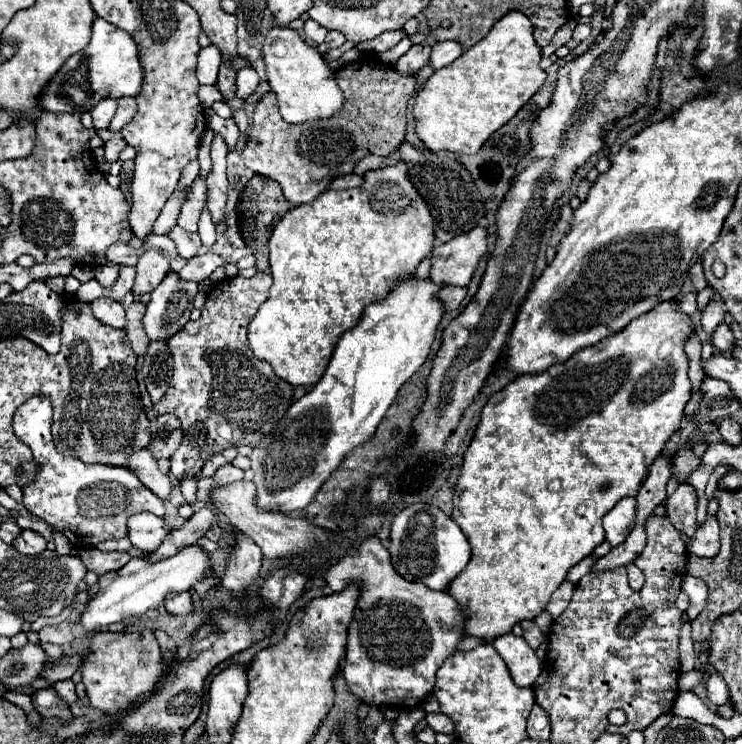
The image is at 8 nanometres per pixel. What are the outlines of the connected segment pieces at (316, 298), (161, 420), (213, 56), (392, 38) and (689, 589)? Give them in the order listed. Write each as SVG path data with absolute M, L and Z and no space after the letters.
M400 162L396 166L388 166L388 168L382 168L382 170L370 170L364 174L364 186L360 188L350 188L350 190L330 190L326 192L326 196L318 196L314 198L314 202L306 204L306 206L296 206L292 208L272 230L270 234L270 272L272 272L272 278L274 278L274 284L270 288L270 298L264 302L264 306L260 306L258 314L254 316L254 320L250 322L250 332L248 332L248 340L250 340L250 346L252 346L252 352L258 360L264 360L272 366L272 370L278 374L278 378L286 380L288 384L292 386L314 386L328 362L330 362L330 356L334 352L334 346L340 338L340 334L344 334L346 330L354 328L366 308L366 304L370 302L376 302L380 300L382 296L388 294L388 290L396 284L396 278L398 276L404 276L404 274L412 274L416 270L416 266L432 252L434 248L434 220L430 218L430 212L426 208L426 204L422 202L422 198L418 198L418 194L414 192L414 186L408 182L406 178L406 164Z
M162 414L156 420L156 436L152 438L148 450L156 458L170 458L174 450L180 446L182 440L182 430L180 422L174 414Z
M216 46L202 48L198 54L198 66L196 66L198 82L200 84L216 84L218 68L220 68L220 50Z
M394 30L394 32L384 32L372 40L366 40L366 42L360 42L358 44L358 50L360 52L370 52L370 54L376 54L376 52L384 52L388 48L394 48L402 38L406 36L404 30Z
M686 576L684 578L684 586L682 590L688 594L690 598L690 604L688 607L687 619L694 620L706 606L706 596L708 596L708 586L698 580L698 578L692 578L692 576Z

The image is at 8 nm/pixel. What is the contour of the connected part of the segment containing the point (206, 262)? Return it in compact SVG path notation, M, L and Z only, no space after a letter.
M208 252L208 254L204 254L204 256L194 256L194 258L190 258L188 264L182 268L180 278L200 282L200 280L206 280L216 268L224 268L224 270L226 270L226 276L230 276L230 278L238 274L236 264L230 264L230 262L226 262L222 256Z

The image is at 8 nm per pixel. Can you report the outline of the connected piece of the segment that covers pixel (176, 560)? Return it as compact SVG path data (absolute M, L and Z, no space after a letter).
M188 546L188 548L180 550L176 556L160 560L160 562L148 562L146 558L132 558L122 570L100 576L100 582L98 582L100 590L90 600L80 622L66 620L58 626L46 626L38 632L38 636L42 642L60 644L60 646L70 644L78 638L86 638L88 632L106 630L108 624L122 622L124 618L132 618L132 616L142 616L150 608L158 608L164 602L166 594L190 590L196 582L200 582L206 576L208 570L210 570L208 554L204 550L200 550L198 546Z

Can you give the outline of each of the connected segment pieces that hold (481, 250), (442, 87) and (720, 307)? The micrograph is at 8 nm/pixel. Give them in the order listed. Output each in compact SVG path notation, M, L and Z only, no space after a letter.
M476 226L470 232L434 248L430 278L448 286L468 286L486 250L488 230Z
M518 12L506 14L506 18L498 20L482 42L474 44L472 48L466 48L464 54L456 58L450 66L436 70L418 90L412 110L418 138L432 152L448 150L458 154L476 154L482 144L510 118L514 118L516 112L540 90L546 80L546 72L540 68L540 58L542 52L532 38L532 22Z
M716 292L716 294L712 296L712 300L708 302L708 306L702 310L702 328L704 328L708 334L712 334L712 332L716 330L716 326L718 326L720 322L724 322L724 314L726 314L726 306L724 306L720 294Z

